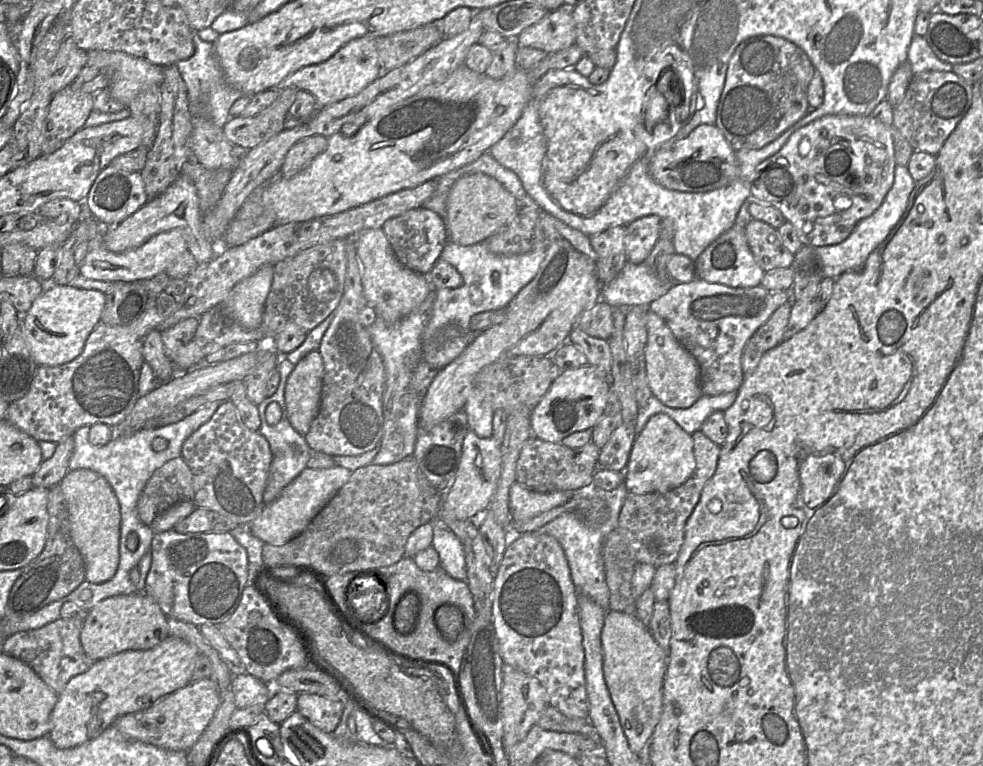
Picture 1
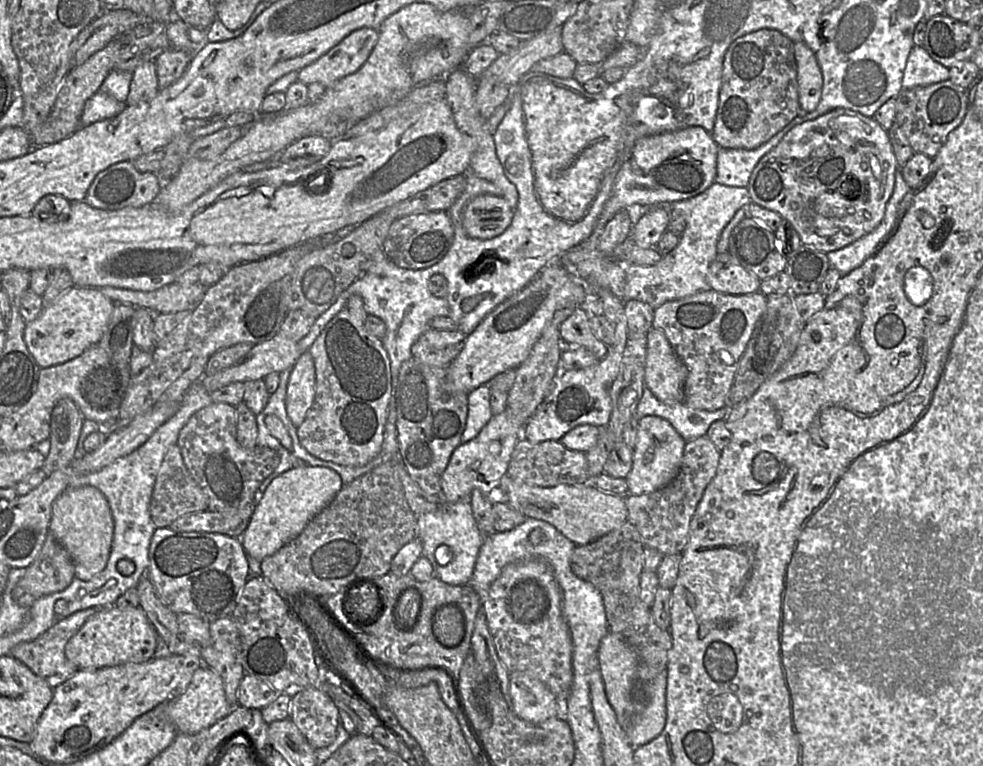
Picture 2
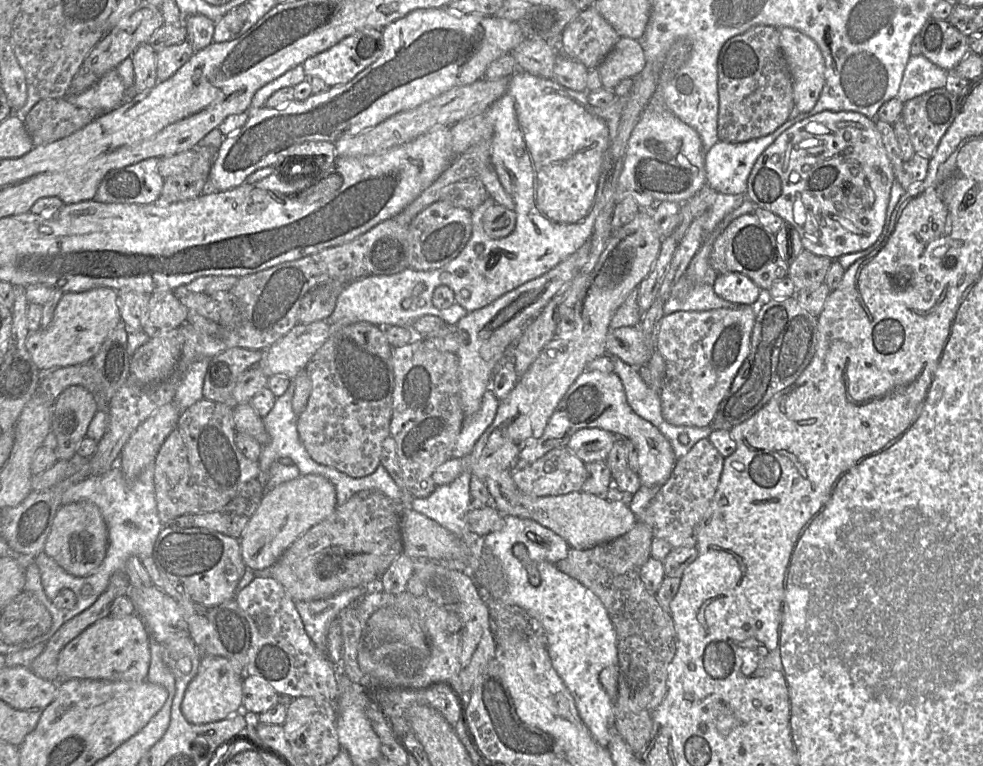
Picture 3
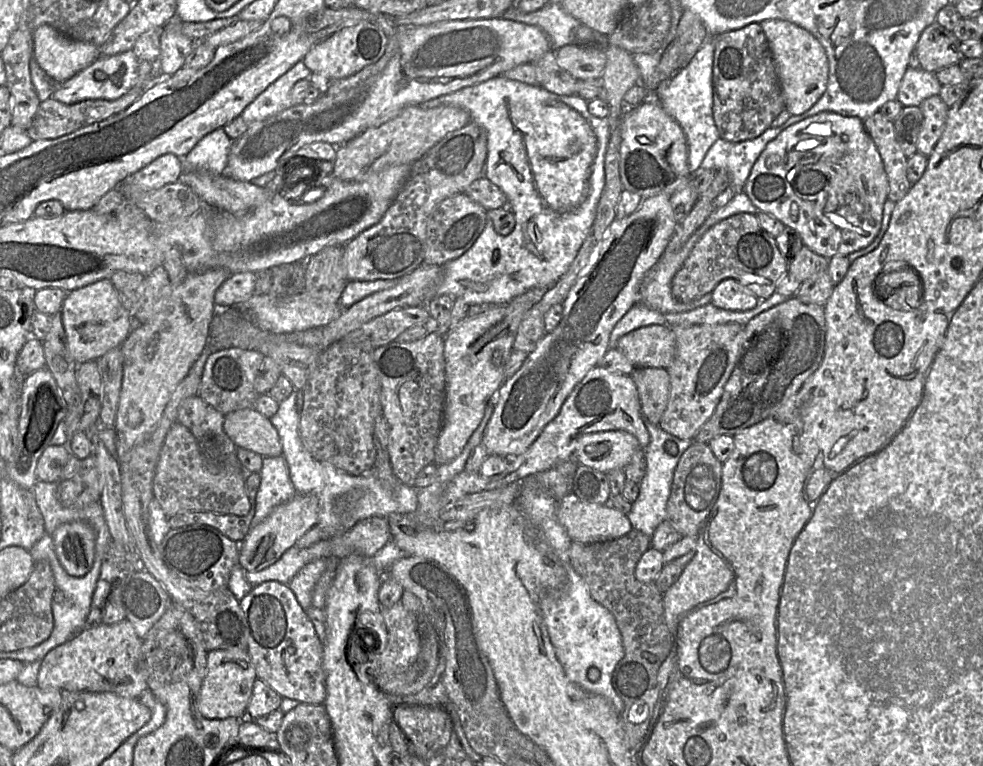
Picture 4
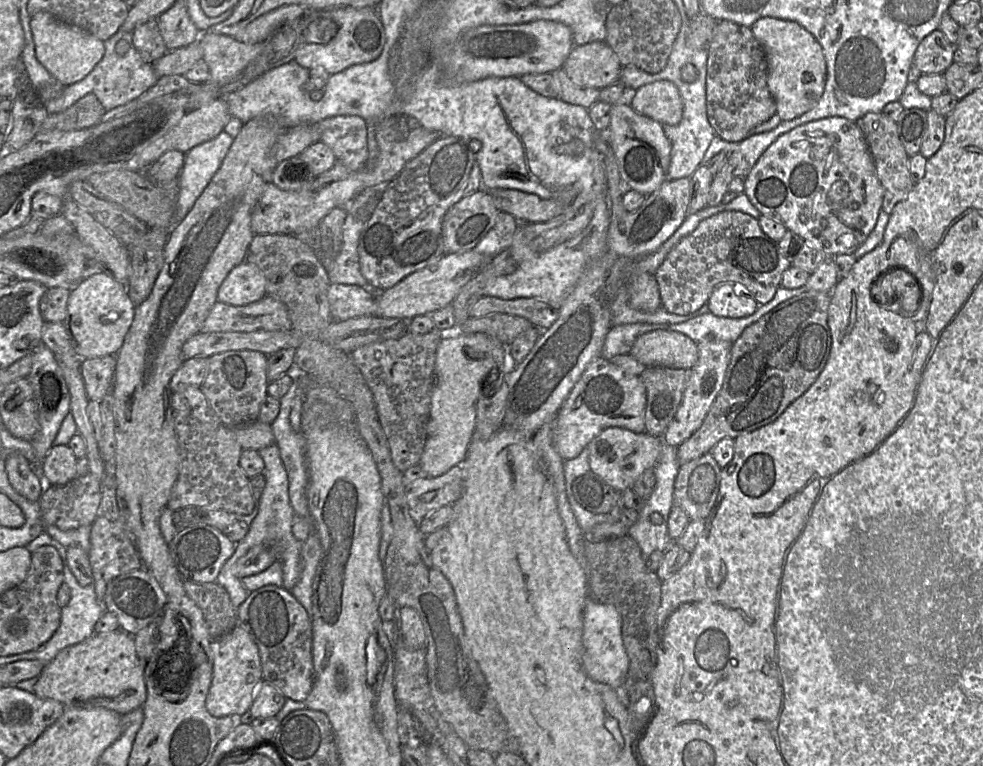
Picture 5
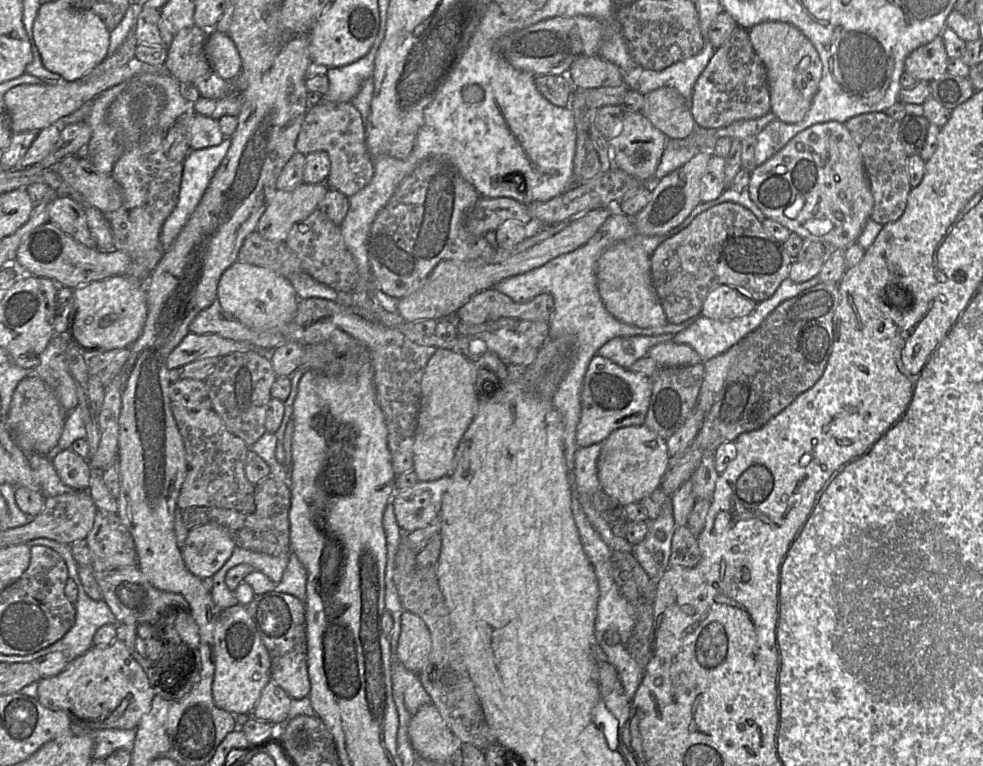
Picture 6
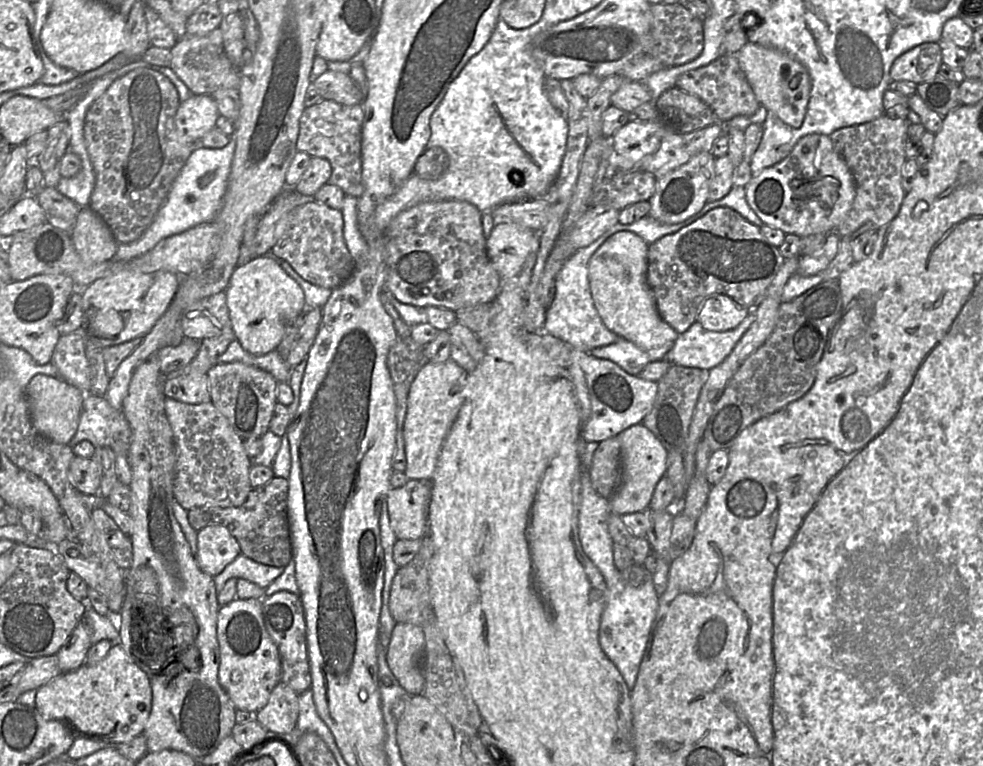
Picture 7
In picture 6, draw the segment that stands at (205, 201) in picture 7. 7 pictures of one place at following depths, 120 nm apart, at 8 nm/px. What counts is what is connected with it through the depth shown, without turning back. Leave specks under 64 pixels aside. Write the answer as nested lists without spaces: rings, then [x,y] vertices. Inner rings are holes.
[[[225,137],[223,142],[217,146],[190,150],[183,162],[183,175],[180,185],[178,202],[172,213],[165,220],[161,229],[160,243],[162,247],[169,247],[171,246],[171,244],[173,244],[173,242],[187,223],[188,219],[196,209],[197,205],[199,204],[205,190],[207,189],[210,181],[214,176],[214,173],[225,158],[231,144],[231,138]]]

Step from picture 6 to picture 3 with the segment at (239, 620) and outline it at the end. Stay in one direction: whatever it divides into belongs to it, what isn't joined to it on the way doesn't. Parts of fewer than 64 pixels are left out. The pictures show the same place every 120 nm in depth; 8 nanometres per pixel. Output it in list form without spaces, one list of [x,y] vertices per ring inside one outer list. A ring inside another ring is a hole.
[[[205,656],[201,659],[197,674],[188,684],[181,710],[187,721],[205,724],[226,719],[243,708],[244,676],[236,672],[232,663],[221,656]]]

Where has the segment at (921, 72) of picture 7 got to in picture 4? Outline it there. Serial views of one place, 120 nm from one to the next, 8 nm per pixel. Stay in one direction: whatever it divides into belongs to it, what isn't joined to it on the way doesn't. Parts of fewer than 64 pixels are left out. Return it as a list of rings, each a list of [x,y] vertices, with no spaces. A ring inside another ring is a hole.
[[[934,21],[924,29],[916,44],[920,68],[935,73],[945,67],[959,64],[964,59],[960,44],[953,31]]]

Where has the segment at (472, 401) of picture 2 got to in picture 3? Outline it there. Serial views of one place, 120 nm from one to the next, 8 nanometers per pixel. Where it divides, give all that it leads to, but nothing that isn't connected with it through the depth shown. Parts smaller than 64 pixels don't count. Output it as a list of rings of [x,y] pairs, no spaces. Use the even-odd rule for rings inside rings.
[[[490,388],[487,389],[478,412],[464,419],[452,457],[462,458],[472,451],[477,440],[494,420],[498,406],[499,400]]]

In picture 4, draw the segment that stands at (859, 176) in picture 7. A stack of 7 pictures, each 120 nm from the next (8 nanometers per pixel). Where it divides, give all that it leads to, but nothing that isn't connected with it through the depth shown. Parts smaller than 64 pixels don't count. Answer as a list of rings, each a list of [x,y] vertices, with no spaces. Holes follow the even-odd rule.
[[[879,111],[863,120],[883,161],[889,184],[887,199],[897,203],[906,196],[912,184],[907,178],[907,160],[896,140],[895,127]]]

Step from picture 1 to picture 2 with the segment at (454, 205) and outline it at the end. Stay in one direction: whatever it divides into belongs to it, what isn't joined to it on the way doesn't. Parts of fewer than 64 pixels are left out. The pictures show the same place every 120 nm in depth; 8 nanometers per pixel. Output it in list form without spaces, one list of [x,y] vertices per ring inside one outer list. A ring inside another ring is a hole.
[[[485,194],[467,203],[462,224],[469,237],[491,239],[505,232],[513,217],[514,210],[502,196]]]

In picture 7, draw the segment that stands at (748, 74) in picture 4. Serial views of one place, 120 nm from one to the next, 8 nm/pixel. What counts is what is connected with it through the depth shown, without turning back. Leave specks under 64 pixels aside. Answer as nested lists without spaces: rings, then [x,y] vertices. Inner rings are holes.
[[[723,53],[707,66],[682,74],[676,88],[701,99],[711,108],[717,122],[722,124],[736,116],[753,115],[761,106],[740,67],[737,55],[732,53]]]

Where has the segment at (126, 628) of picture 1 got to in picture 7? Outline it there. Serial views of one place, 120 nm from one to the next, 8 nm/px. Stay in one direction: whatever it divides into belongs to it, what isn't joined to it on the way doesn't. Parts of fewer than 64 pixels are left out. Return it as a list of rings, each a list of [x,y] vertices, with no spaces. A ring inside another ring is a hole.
[[[112,643],[108,654],[95,665],[81,665],[78,669],[62,673],[36,691],[35,708],[46,720],[60,720],[73,732],[74,739],[86,738],[119,745],[143,734],[152,707],[152,689],[149,678],[126,654],[120,643]]]

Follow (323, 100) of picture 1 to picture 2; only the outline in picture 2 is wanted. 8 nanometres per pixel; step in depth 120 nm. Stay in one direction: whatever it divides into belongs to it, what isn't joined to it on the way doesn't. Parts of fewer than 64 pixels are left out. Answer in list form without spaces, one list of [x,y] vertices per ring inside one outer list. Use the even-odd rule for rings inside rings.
[[[362,28],[347,35],[341,42],[331,48],[313,63],[298,71],[298,81],[306,85],[320,83],[325,88],[335,84],[337,81],[355,73],[367,61],[378,41],[378,30],[373,28]]]

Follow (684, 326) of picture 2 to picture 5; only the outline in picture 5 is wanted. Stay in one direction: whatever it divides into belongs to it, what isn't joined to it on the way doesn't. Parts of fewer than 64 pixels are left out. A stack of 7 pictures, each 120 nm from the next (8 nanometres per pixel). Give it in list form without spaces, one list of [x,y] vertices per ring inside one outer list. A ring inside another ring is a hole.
[[[708,335],[704,340],[696,344],[699,352],[698,360],[690,368],[690,376],[678,410],[661,436],[663,442],[673,447],[678,447],[684,443],[702,425],[723,385],[733,343]]]

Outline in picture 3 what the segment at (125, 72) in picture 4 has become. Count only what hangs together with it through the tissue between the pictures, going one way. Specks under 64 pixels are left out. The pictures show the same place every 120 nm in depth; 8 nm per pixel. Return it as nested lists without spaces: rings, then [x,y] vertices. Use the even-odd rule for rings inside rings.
[[[113,69],[87,90],[78,94],[68,94],[65,98],[79,108],[109,113],[123,103],[126,90],[117,69]]]

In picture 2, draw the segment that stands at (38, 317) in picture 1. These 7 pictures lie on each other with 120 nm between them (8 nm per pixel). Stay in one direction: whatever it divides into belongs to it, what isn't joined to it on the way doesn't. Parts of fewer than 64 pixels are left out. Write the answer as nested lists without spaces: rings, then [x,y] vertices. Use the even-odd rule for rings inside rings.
[[[72,286],[53,303],[44,306],[41,314],[27,323],[24,340],[40,368],[64,364],[98,344],[109,323],[115,303],[100,289]]]

